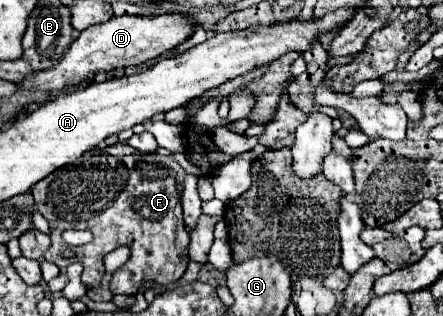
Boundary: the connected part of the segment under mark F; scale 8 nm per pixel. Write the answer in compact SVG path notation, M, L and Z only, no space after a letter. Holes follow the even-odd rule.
M124 144L94 148L76 162L54 170L32 186L34 202L50 224L52 244L44 258L54 262L58 268L66 268L70 262L82 260L82 282L88 288L96 288L104 278L102 258L118 246L130 246L130 260L116 270L108 282L112 294L132 296L146 278L162 286L180 280L188 266L188 236L178 236L178 228L184 228L180 206L182 178L182 166L170 156L144 154ZM68 228L90 230L94 234L94 242L84 246L62 244L60 234ZM64 250L74 250L76 258L64 258Z

